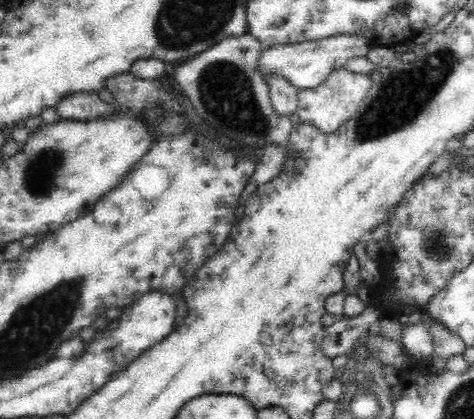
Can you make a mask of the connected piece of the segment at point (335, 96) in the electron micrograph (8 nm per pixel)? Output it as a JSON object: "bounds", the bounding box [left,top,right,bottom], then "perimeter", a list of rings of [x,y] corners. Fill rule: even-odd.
{"bounds":[297,68,373,135],"perimeter":[[[345,68],[334,69],[328,79],[316,88],[300,89],[297,94],[297,113],[302,123],[314,124],[324,135],[333,134],[344,124],[368,96],[373,82],[368,75],[353,74]]]}

